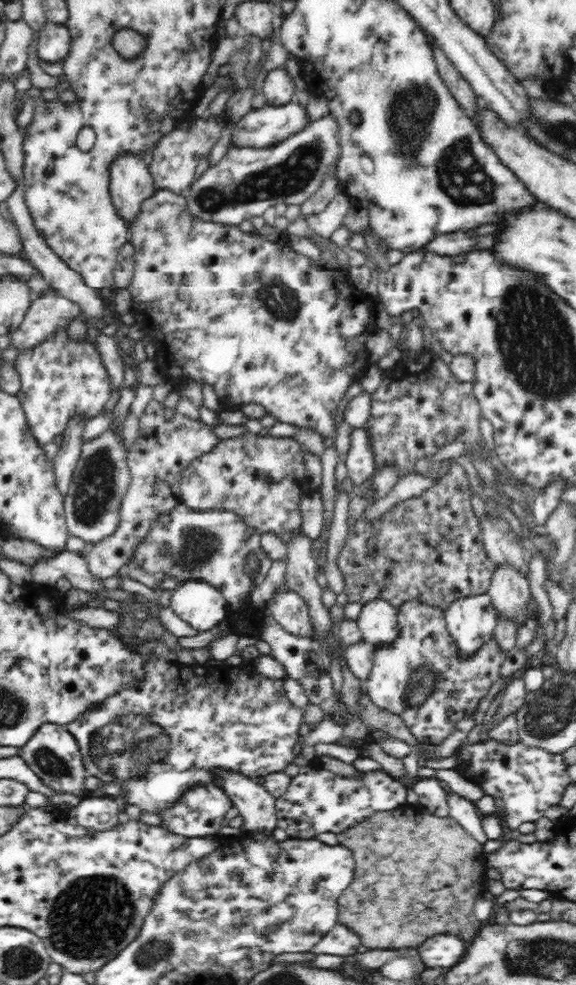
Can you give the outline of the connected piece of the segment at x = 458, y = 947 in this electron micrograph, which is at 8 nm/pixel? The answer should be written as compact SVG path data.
M444 933L428 937L419 947L420 955L428 968L450 969L462 960L466 942L456 934Z

